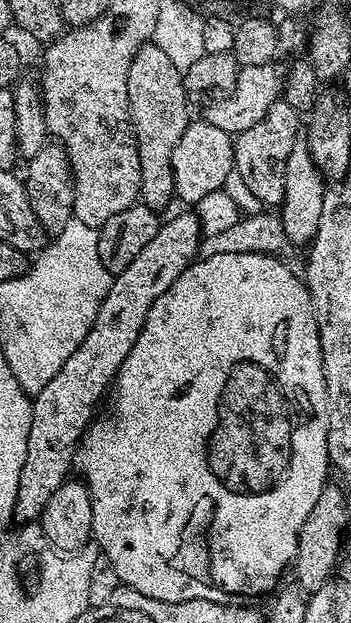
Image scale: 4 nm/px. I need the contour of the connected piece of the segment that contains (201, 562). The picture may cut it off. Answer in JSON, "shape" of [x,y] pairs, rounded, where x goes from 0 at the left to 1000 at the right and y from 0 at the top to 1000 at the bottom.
{"shape":[[[744,404],[744,406],[658,406],[658,408],[615,408],[615,409],[604,409],[604,411],[598,411],[598,413],[584,413],[584,411],[573,411],[573,413],[570,413],[570,414],[564,414],[564,416],[558,416],[558,417],[553,417],[553,421],[550,421],[550,424],[547,424],[547,425],[544,425],[544,427],[533,427],[533,433],[521,433],[521,440],[510,440],[510,446],[499,446],[499,453],[487,453],[487,459],[476,459],[476,465],[464,465],[464,472],[453,472],[453,478],[442,478],[442,491],[430,491],[430,504],[419,504],[419,517],[407,517],[407,530],[405,530],[405,531],[402,531],[402,535],[399,535],[399,536],[396,536],[396,543],[385,543],[385,555],[373,555],[373,568],[362,568],[362,575],[359,575],[359,576],[356,576],[356,579],[353,579],[353,581],[350,581],[350,587],[348,587],[348,589],[345,589],[345,592],[339,592],[339,596],[336,596],[336,597],[333,597],[333,607],[330,607],[330,612],[328,612],[328,615],[325,615],[325,616],[322,616],[322,618],[319,618],[319,623],[316,623],[316,637],[319,637],[319,636],[322,636],[322,650],[316,650],[316,652],[313,652],[313,655],[311,655],[311,663],[305,663],[305,665],[302,665],[302,668],[288,668],[288,666],[279,666],[279,668],[276,668],[276,669],[274,669],[274,673],[268,673],[268,674],[265,674],[265,676],[262,676],[262,679],[256,679],[256,682],[254,682],[254,685],[251,685],[251,687],[245,687],[245,689],[242,689],[242,698],[239,698],[239,700],[234,700],[234,701],[231,701],[231,711],[228,711],[228,713],[222,713],[222,714],[219,714],[219,730],[217,730],[217,734],[214,734],[214,751],[217,751],[217,756],[219,756],[219,758],[222,758],[222,759],[225,759],[225,758],[228,758],[228,756],[231,756],[231,759],[225,759],[225,764],[228,764],[228,769],[231,769],[231,770],[234,770],[234,772],[236,772],[236,774],[239,774],[239,775],[242,775],[242,778],[245,778],[245,780],[248,780],[248,787],[251,787],[251,788],[254,788],[254,791],[256,791],[256,793],[259,793],[259,838],[262,838],[262,839],[265,839],[265,867],[268,867],[268,868],[271,868],[271,872],[274,872],[274,875],[276,875],[276,878],[279,878],[279,881],[282,881],[282,886],[285,886],[285,891],[288,891],[288,892],[291,892],[291,894],[296,894],[296,897],[299,897],[299,892],[302,892],[302,896],[305,896],[305,897],[311,897],[311,905],[313,905],[313,909],[316,909],[316,910],[322,910],[322,918],[325,918],[325,921],[328,921],[328,923],[333,923],[333,925],[336,925],[336,928],[339,928],[339,929],[345,929],[345,931],[336,931],[336,933],[342,933],[342,936],[345,936],[345,937],[348,937],[348,939],[353,939],[353,942],[359,942],[359,944],[382,944],[382,945],[385,945],[385,947],[396,947],[396,953],[419,953],[419,960],[453,960],[453,966],[487,966],[487,968],[490,968],[490,970],[519,970],[519,968],[521,968],[521,966],[544,966],[544,965],[547,965],[547,963],[587,963],[587,965],[590,965],[590,966],[624,966],[624,968],[627,968],[627,970],[647,970],[647,968],[655,968],[655,965],[661,965],[661,963],[664,963],[664,961],[667,961],[667,960],[687,960],[687,958],[675,958],[675,957],[744,957],[744,955],[749,955],[749,953],[752,953],[752,950],[766,950],[766,949],[769,949],[769,950],[766,950],[766,952],[775,952],[775,950],[778,950],[778,949],[781,949],[781,945],[786,945],[786,944],[789,944],[789,942],[792,942],[792,937],[795,937],[795,933],[789,933],[789,929],[795,929],[795,928],[798,928],[798,925],[801,925],[801,923],[806,923],[806,921],[809,921],[809,918],[812,918],[812,912],[815,912],[815,918],[818,918],[818,913],[821,913],[821,912],[823,912],[823,910],[826,910],[826,907],[832,907],[832,904],[835,904],[835,900],[838,900],[838,897],[840,897],[840,894],[843,894],[843,889],[846,889],[846,872],[849,872],[849,870],[852,870],[852,851],[863,851],[863,838],[875,838],[875,825],[886,825],[886,819],[889,819],[889,815],[892,815],[892,814],[897,814],[897,806],[909,806],[909,793],[912,793],[912,791],[915,791],[915,788],[917,788],[917,787],[920,787],[920,785],[926,785],[926,780],[929,780],[929,775],[932,775],[932,772],[934,772],[934,770],[937,770],[937,769],[940,769],[940,764],[937,764],[937,761],[940,761],[940,762],[943,762],[943,750],[940,750],[940,742],[937,742],[937,735],[934,735],[934,709],[932,709],[932,700],[934,700],[934,652],[932,652],[932,624],[929,624],[929,615],[926,615],[926,612],[923,612],[923,604],[920,604],[920,571],[917,571],[917,570],[915,570],[915,568],[912,568],[912,552],[909,552],[909,526],[906,526],[906,525],[903,525],[903,522],[900,522],[900,514],[897,514],[897,498],[892,498],[892,496],[889,496],[889,478],[886,478],[886,477],[883,477],[883,475],[880,475],[880,469],[877,469],[877,465],[875,465],[875,462],[872,462],[872,457],[869,457],[869,451],[866,451],[866,448],[860,448],[860,445],[858,445],[858,443],[855,443],[855,441],[849,441],[849,438],[846,438],[846,443],[843,443],[843,440],[840,440],[840,438],[835,438],[835,437],[832,437],[832,433],[829,433],[829,432],[823,432],[823,430],[821,430],[821,427],[818,427],[818,425],[812,425],[812,424],[809,424],[809,421],[806,421],[806,419],[801,419],[801,417],[786,417],[786,416],[789,416],[789,414],[792,414],[792,413],[789,413],[789,411],[786,411],[786,409],[778,409],[778,408],[769,408],[769,406],[764,406],[764,404]]]}

